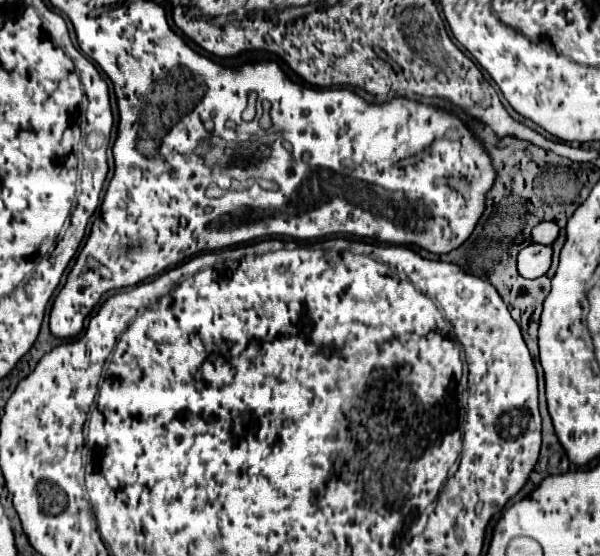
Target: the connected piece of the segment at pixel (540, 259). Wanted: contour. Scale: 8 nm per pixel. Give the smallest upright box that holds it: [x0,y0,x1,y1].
[518,243,552,279]

